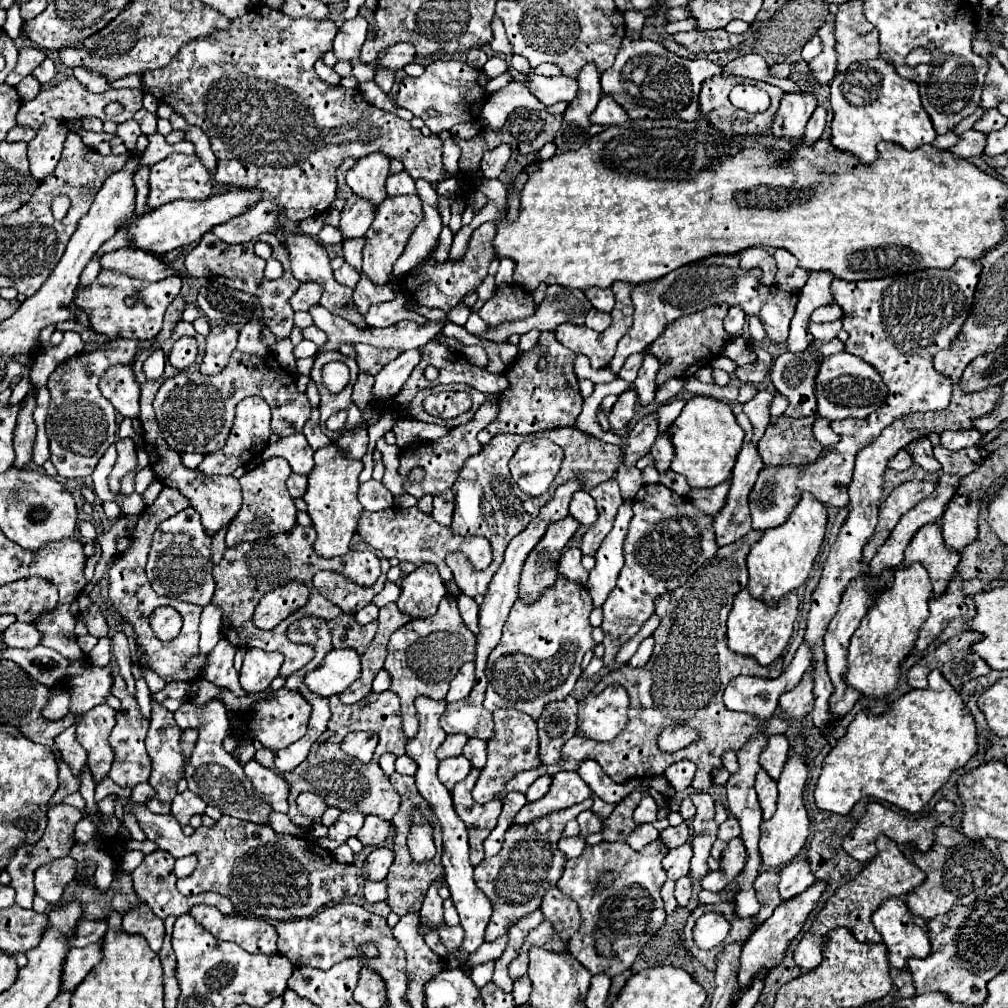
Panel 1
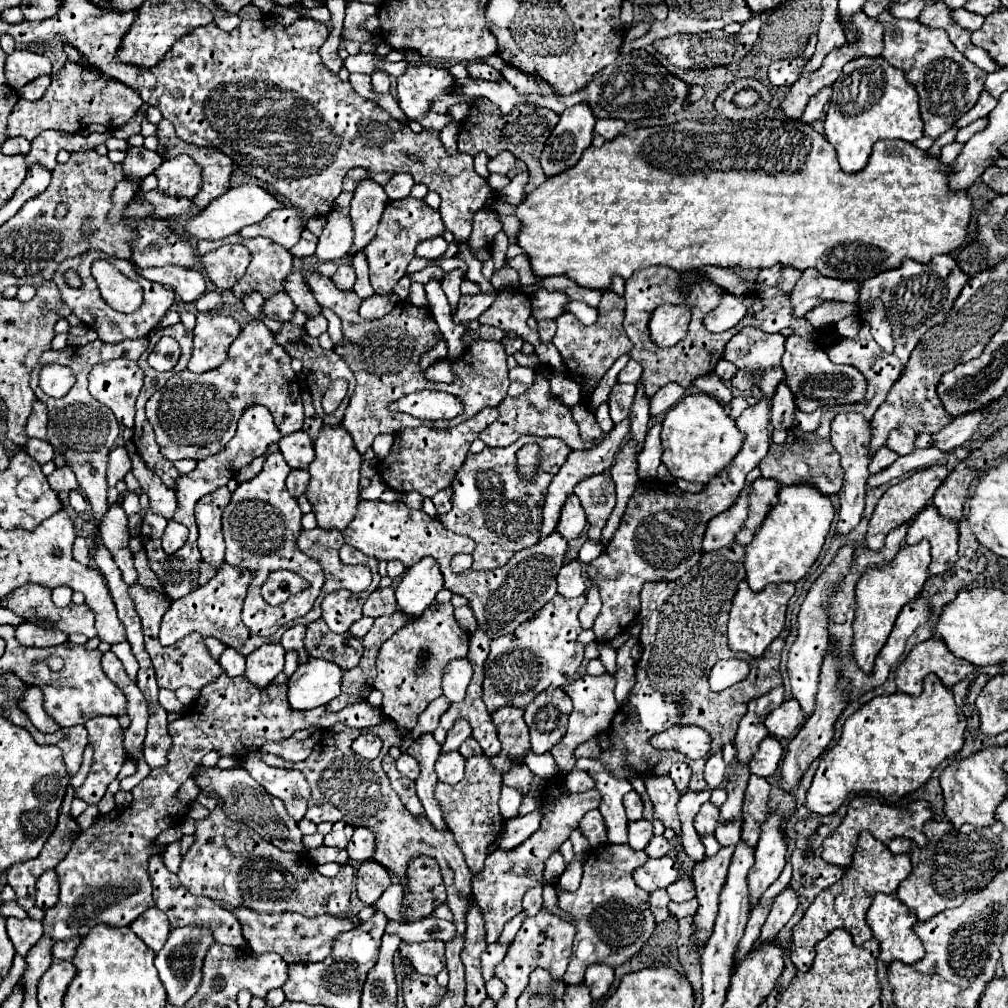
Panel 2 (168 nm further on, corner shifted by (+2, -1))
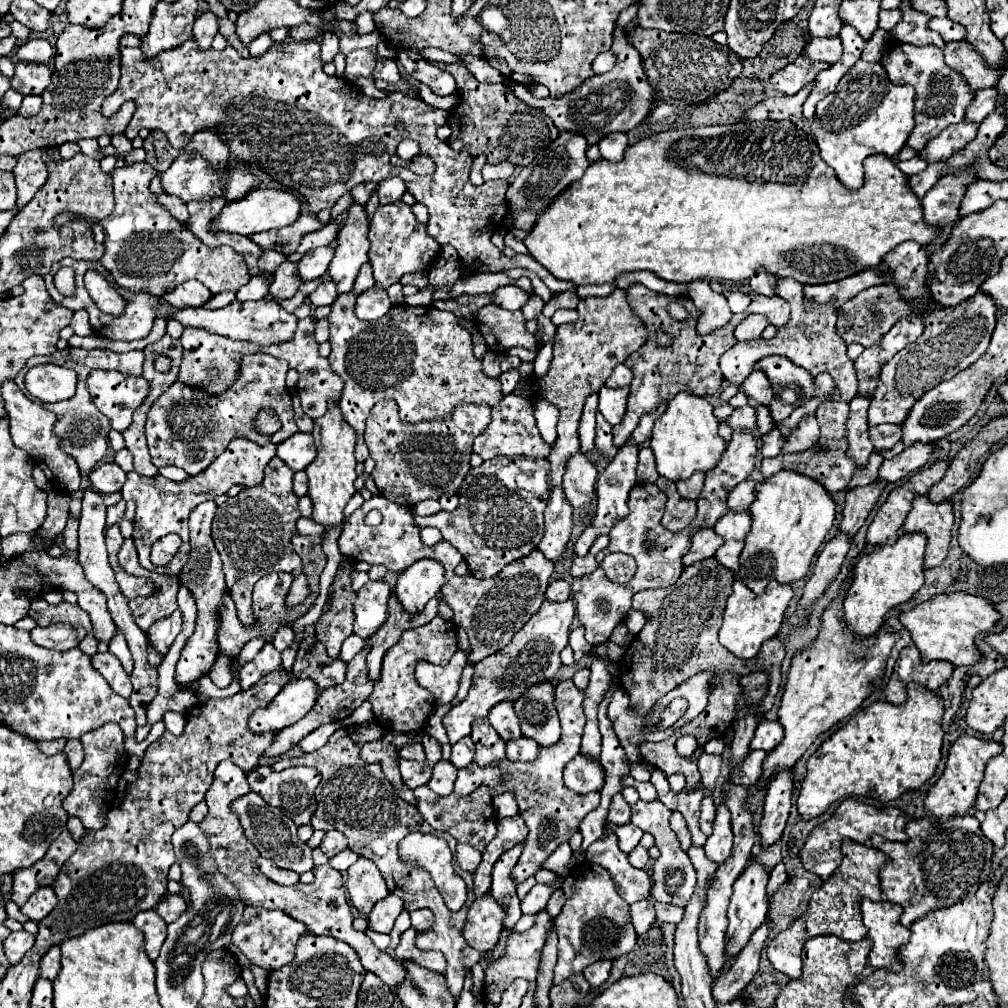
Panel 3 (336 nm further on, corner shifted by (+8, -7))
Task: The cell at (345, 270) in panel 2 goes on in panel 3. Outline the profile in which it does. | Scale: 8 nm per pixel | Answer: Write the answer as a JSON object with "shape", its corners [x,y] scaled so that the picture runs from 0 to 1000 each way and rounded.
{"shape":[[[329,278],[317,280],[317,284],[308,292],[308,300],[312,304],[327,304],[331,298],[333,298],[333,284],[329,282]]]}

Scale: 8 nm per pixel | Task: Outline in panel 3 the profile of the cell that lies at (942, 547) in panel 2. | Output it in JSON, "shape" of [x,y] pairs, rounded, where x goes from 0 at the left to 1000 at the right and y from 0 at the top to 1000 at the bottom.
{"shape":[[[911,492],[905,498],[905,506],[901,508],[895,526],[917,528],[921,532],[919,550],[917,550],[919,563],[927,563],[938,554],[944,520],[946,520],[946,512],[944,512],[944,500],[940,496],[927,500],[923,498],[921,492]]]}

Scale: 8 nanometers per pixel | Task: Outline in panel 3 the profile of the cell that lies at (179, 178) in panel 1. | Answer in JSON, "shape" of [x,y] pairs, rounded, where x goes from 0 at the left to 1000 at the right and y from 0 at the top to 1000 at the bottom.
{"shape":[[[181,151],[173,159],[173,163],[165,171],[161,171],[161,187],[163,187],[163,190],[171,192],[171,194],[177,194],[183,200],[188,200],[188,198],[210,198],[210,196],[222,196],[222,194],[224,194],[224,200],[236,200],[246,190],[256,187],[256,183],[258,183],[258,179],[244,165],[240,165],[240,167],[228,165],[228,167],[224,167],[224,171],[218,173],[196,151]]]}

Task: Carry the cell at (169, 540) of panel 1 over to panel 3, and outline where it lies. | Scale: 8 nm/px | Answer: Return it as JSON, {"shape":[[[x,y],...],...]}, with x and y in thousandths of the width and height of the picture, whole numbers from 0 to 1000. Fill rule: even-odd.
{"shape":[[[230,437],[230,440],[226,440],[226,444],[216,452],[214,458],[210,458],[202,468],[185,474],[183,478],[169,478],[163,476],[161,472],[139,472],[135,468],[127,470],[127,476],[121,484],[121,494],[123,496],[131,496],[135,498],[135,514],[133,514],[133,540],[135,540],[135,548],[137,548],[137,556],[145,565],[153,565],[153,567],[163,567],[165,571],[177,571],[179,563],[185,560],[187,548],[188,548],[188,534],[187,534],[187,512],[188,508],[204,498],[204,496],[212,496],[218,490],[224,490],[230,482],[254,482],[262,476],[262,464],[264,460],[274,452],[274,442],[272,440],[264,440],[264,442],[256,442],[248,437]],[[163,530],[177,530],[181,534],[181,542],[177,546],[177,550],[169,556],[169,560],[165,562],[153,562],[149,558],[149,542]]]}

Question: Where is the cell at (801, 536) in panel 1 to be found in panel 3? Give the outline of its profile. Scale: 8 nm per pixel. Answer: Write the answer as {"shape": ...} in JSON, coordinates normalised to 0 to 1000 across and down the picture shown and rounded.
{"shape":[[[774,466],[774,468],[770,468],[770,472],[760,474],[760,476],[750,480],[750,494],[744,500],[742,506],[744,506],[744,512],[746,512],[746,526],[740,532],[740,540],[738,540],[738,546],[734,550],[732,573],[746,587],[756,589],[758,583],[762,581],[762,577],[766,577],[766,575],[786,579],[786,577],[800,571],[810,546],[813,544],[821,526],[825,524],[827,510],[829,510],[829,500],[827,500],[825,492],[821,490],[821,486],[817,486],[817,482],[813,478],[804,476],[802,472],[790,470],[786,466]]]}

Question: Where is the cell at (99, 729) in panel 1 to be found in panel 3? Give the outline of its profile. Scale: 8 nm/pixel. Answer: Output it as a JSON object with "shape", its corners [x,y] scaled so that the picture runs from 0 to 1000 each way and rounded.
{"shape":[[[103,718],[97,724],[91,724],[83,728],[81,732],[83,744],[85,744],[85,754],[81,760],[73,766],[73,782],[69,790],[63,794],[63,804],[69,810],[75,810],[85,823],[99,823],[105,817],[105,808],[113,800],[115,792],[115,778],[125,764],[127,748],[123,744],[123,728],[117,718]]]}

